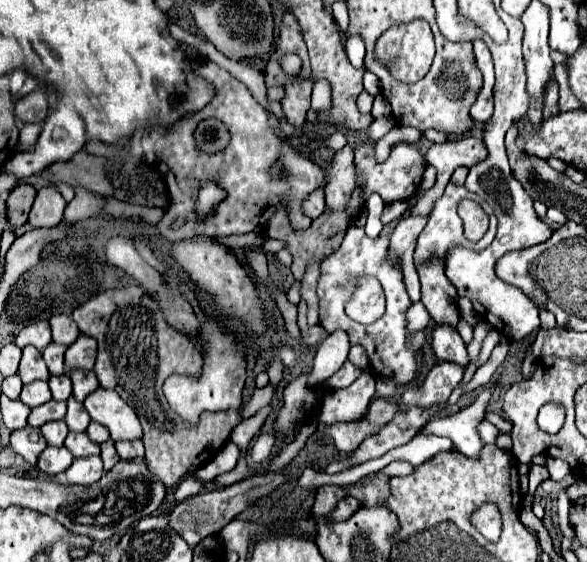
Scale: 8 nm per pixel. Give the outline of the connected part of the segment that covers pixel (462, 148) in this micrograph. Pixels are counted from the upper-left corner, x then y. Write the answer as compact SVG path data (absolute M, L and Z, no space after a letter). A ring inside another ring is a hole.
M461 137L457 141L447 141L443 145L431 145L427 151L427 163L437 169L437 183L433 189L425 191L425 195L411 209L413 215L429 215L437 197L443 195L445 185L449 183L453 171L461 165L473 167L487 157L487 149L481 139Z

